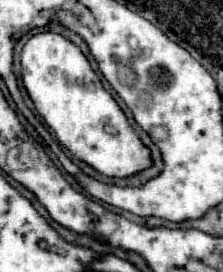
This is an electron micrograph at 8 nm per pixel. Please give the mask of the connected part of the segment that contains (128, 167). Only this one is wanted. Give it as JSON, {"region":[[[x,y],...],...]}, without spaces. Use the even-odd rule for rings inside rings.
{"region":[[[38,33],[24,45],[21,65],[22,83],[34,107],[74,157],[106,177],[130,177],[152,167],[150,149],[130,127],[124,111],[102,87],[92,67],[86,65],[78,45],[60,33]]]}

